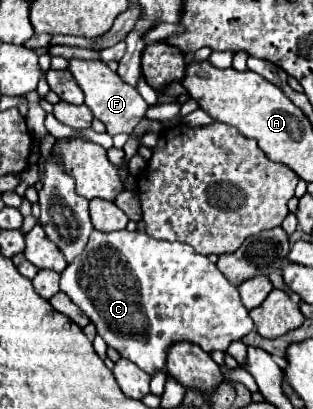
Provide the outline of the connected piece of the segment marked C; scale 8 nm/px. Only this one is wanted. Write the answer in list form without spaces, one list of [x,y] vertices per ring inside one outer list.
[[[92,231],[90,241],[80,257],[76,257],[60,279],[60,289],[90,317],[98,335],[108,347],[114,347],[122,357],[128,357],[146,373],[164,369],[166,349],[176,341],[190,341],[206,349],[226,351],[230,341],[242,339],[254,329],[248,309],[240,301],[238,289],[210,263],[204,255],[194,253],[188,243],[154,239],[138,231]]]

